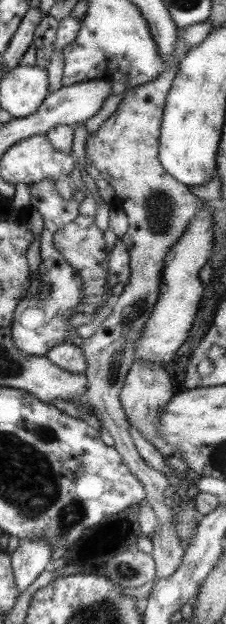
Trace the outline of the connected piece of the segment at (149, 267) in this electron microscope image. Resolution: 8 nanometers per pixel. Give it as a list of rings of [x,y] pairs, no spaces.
[[[175,67],[166,68],[154,81],[127,88],[116,111],[86,137],[84,153],[86,164],[100,172],[100,177],[114,190],[114,197],[122,198],[120,207],[128,218],[127,230],[120,238],[129,255],[129,278],[122,292],[110,302],[109,314],[99,327],[79,345],[86,362],[83,371],[86,382],[84,401],[99,419],[113,439],[113,448],[118,452],[125,468],[140,482],[145,500],[154,512],[157,524],[148,536],[152,543],[150,552],[155,563],[155,577],[170,577],[180,565],[184,548],[179,544],[175,528],[171,524],[173,509],[164,504],[164,489],[168,481],[164,474],[152,469],[138,455],[128,435],[129,423],[120,405],[119,394],[125,375],[134,361],[133,343],[139,336],[144,322],[152,313],[159,294],[163,258],[168,249],[182,237],[188,220],[195,215],[206,201],[192,195],[188,187],[175,181],[165,173],[158,162],[158,141],[162,111],[166,94],[175,76]]]

